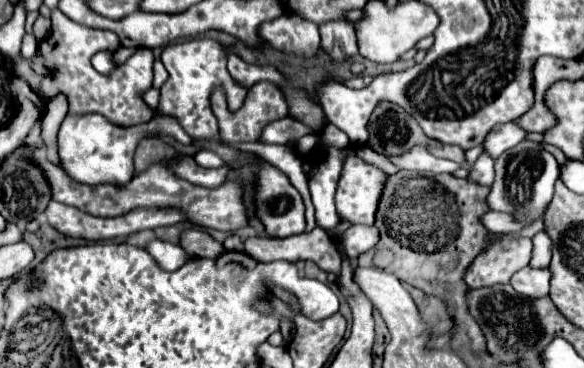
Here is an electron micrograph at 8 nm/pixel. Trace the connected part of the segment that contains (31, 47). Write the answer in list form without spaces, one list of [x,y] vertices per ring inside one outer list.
[[[26,33],[22,40],[21,53],[26,58],[31,58],[37,50],[36,38],[32,34]]]

